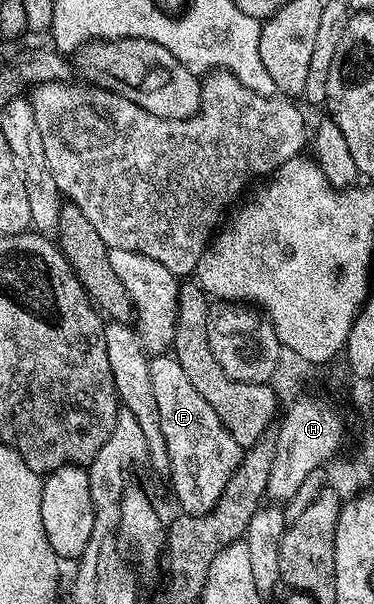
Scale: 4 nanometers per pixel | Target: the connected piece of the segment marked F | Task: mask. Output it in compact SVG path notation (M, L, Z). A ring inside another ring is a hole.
M173 353L153 355L150 371L156 412L160 412L160 432L164 432L168 448L168 477L182 505L181 513L206 514L218 503L228 480L232 480L236 468L242 463L244 448L232 440L220 416L212 412L212 404L196 392L196 387L188 381L188 375L184 373L184 368L180 368Z

